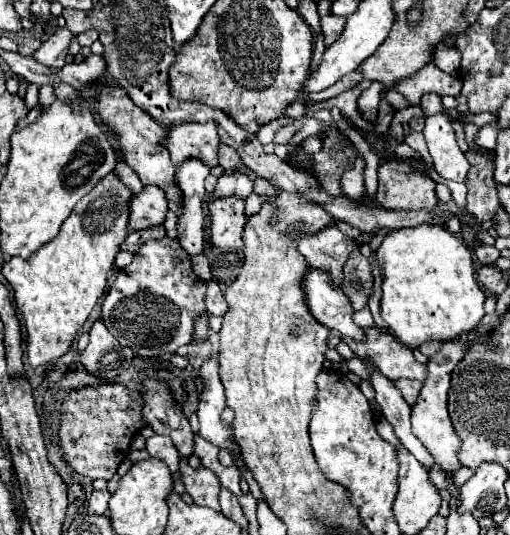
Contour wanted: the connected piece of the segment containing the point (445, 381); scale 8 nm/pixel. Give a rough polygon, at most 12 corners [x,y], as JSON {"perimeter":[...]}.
{"perimeter":[[447,341],[427,361],[411,415],[435,465],[455,475],[461,439],[447,413],[451,371],[467,341]]}

